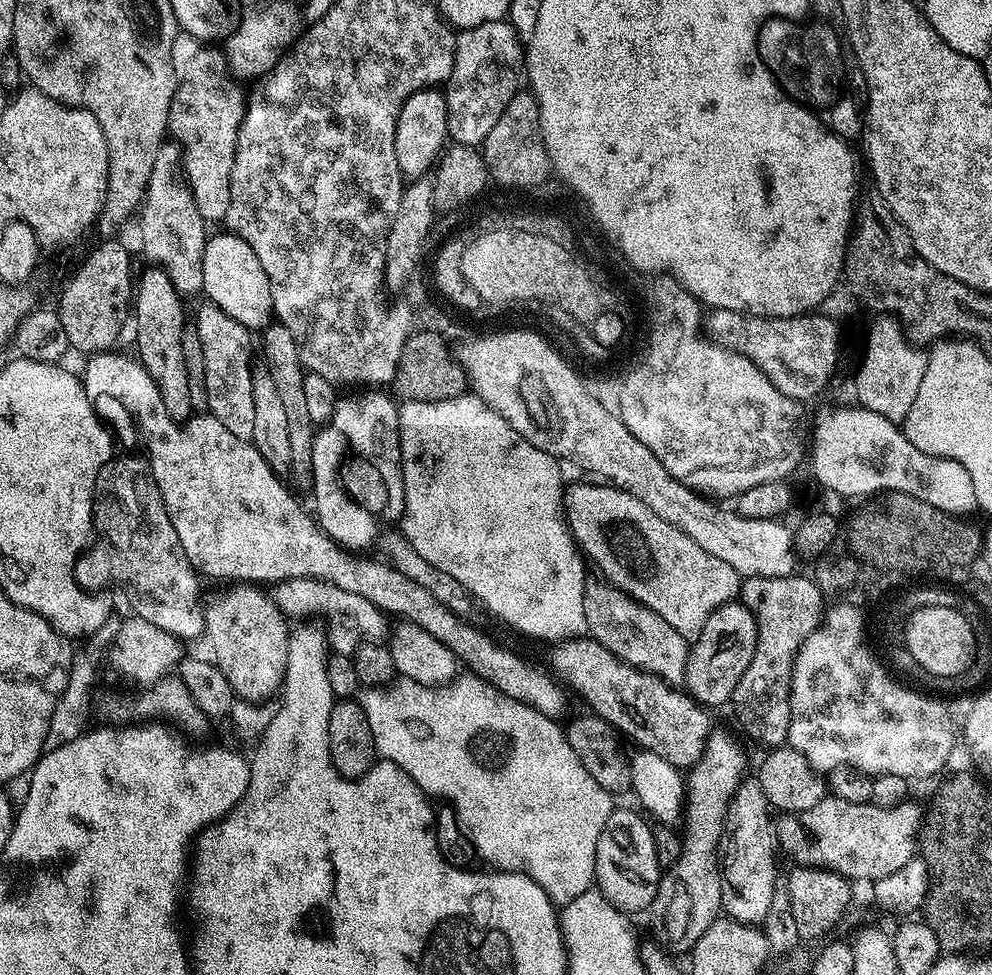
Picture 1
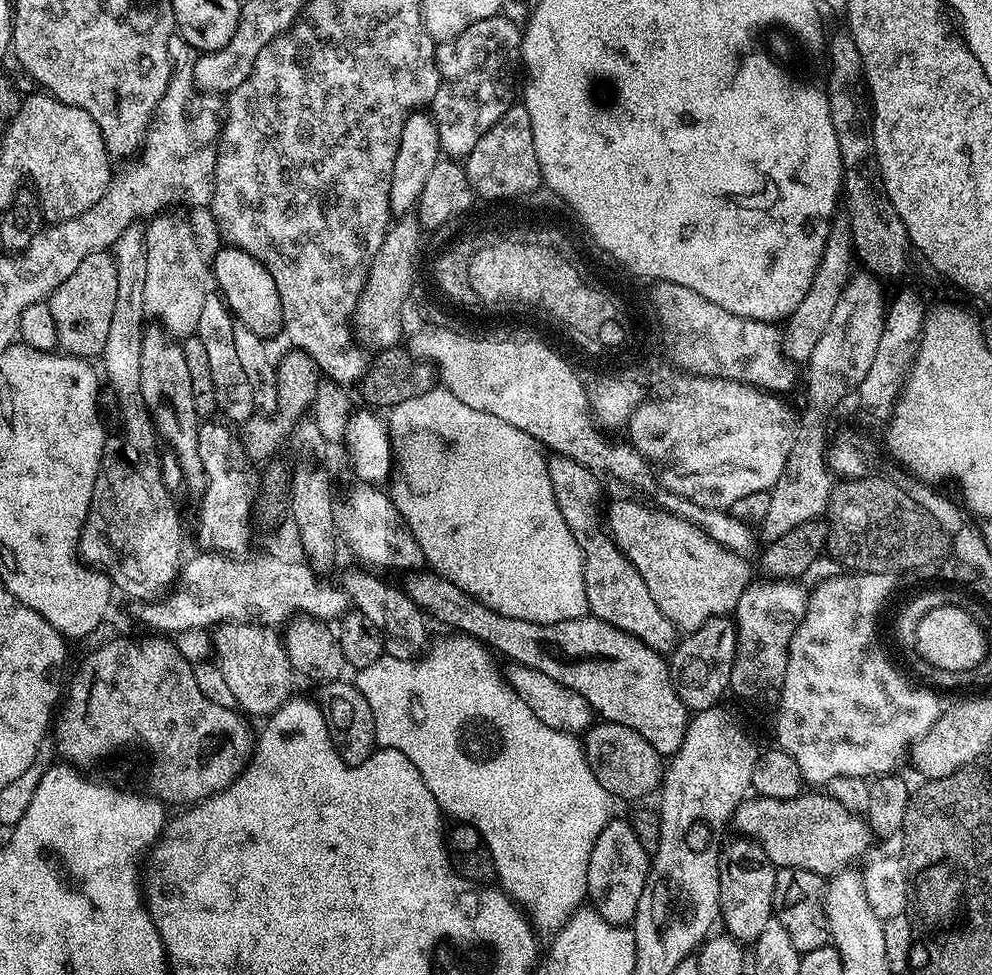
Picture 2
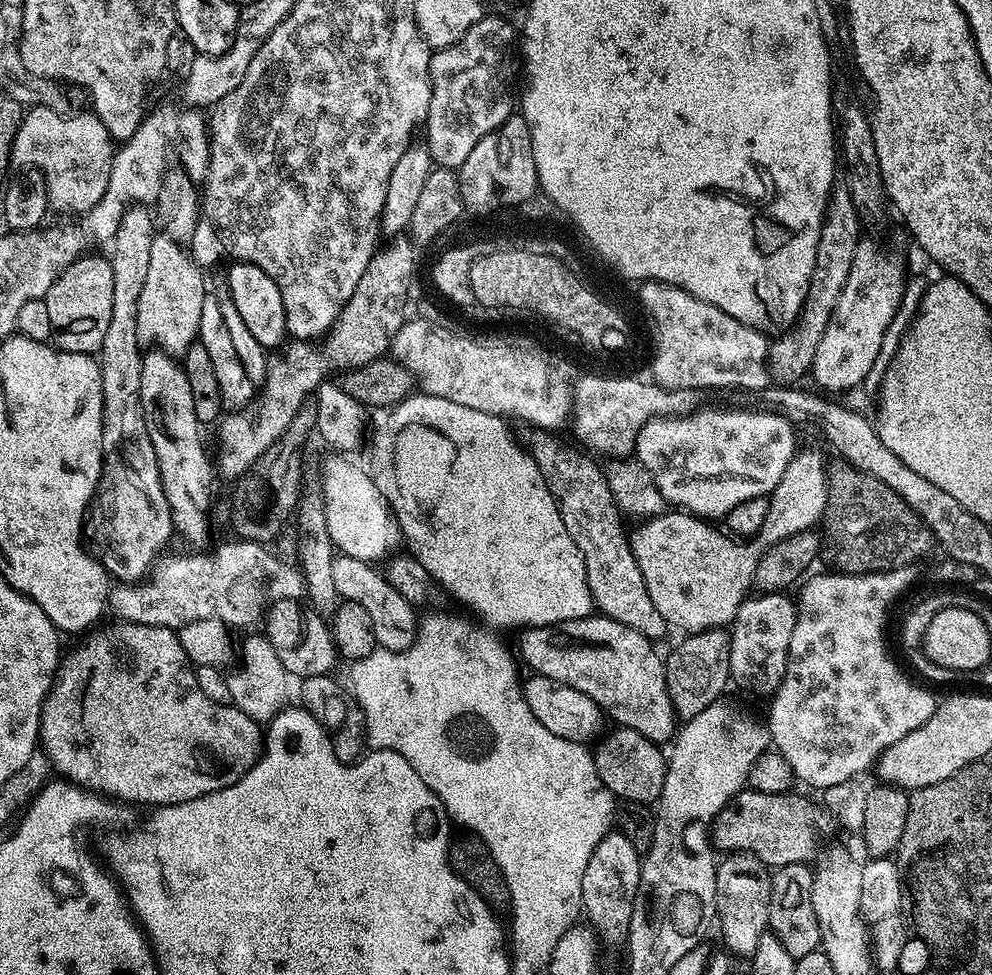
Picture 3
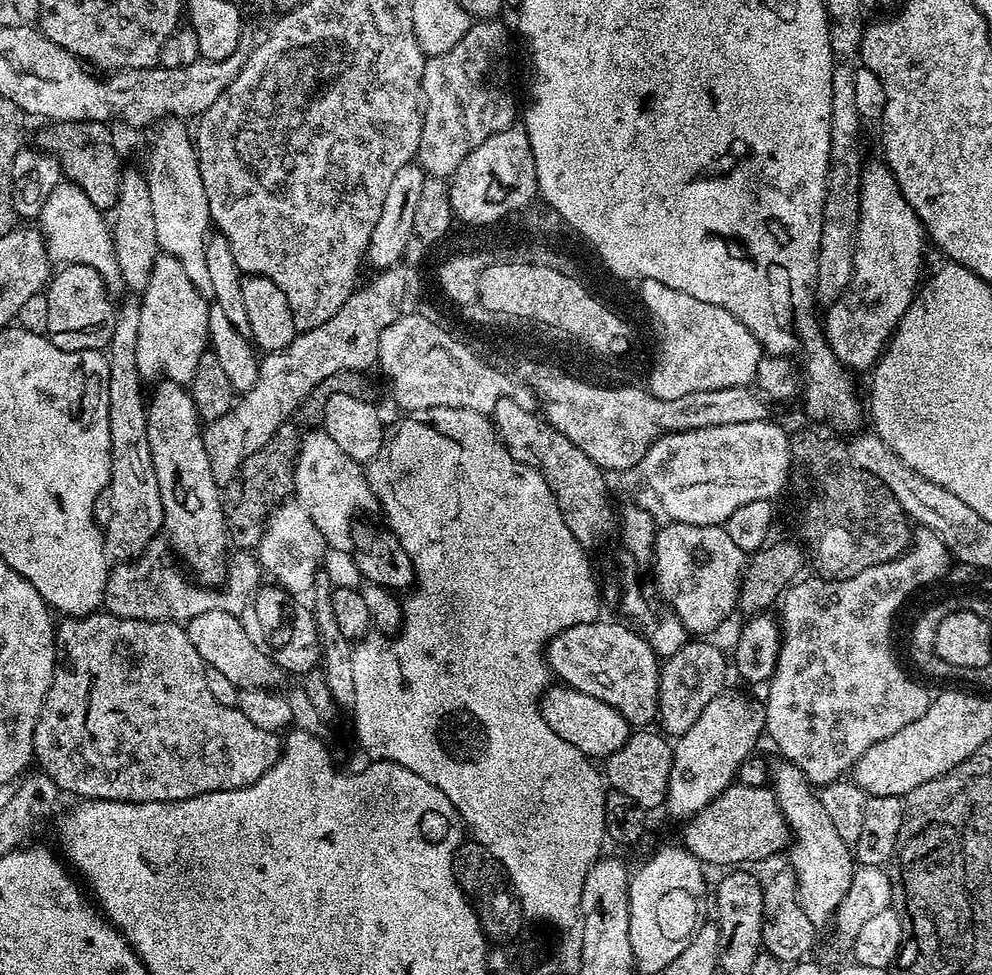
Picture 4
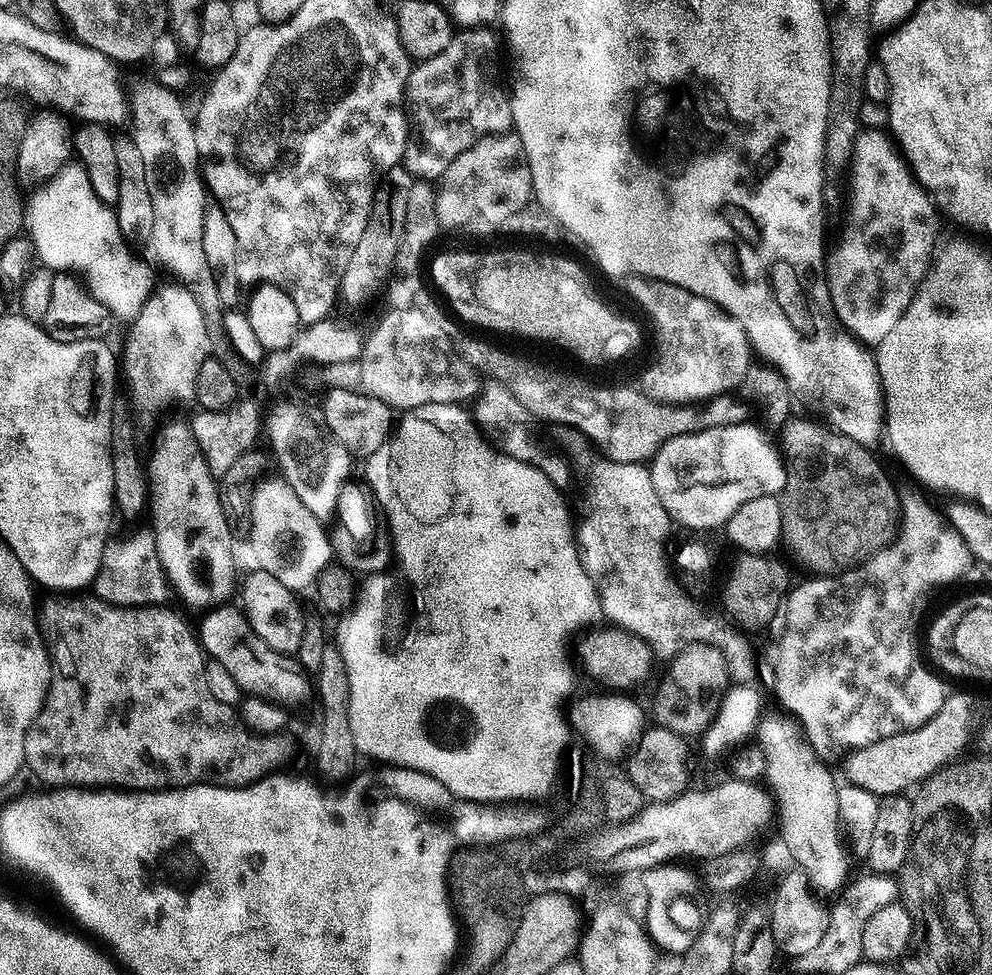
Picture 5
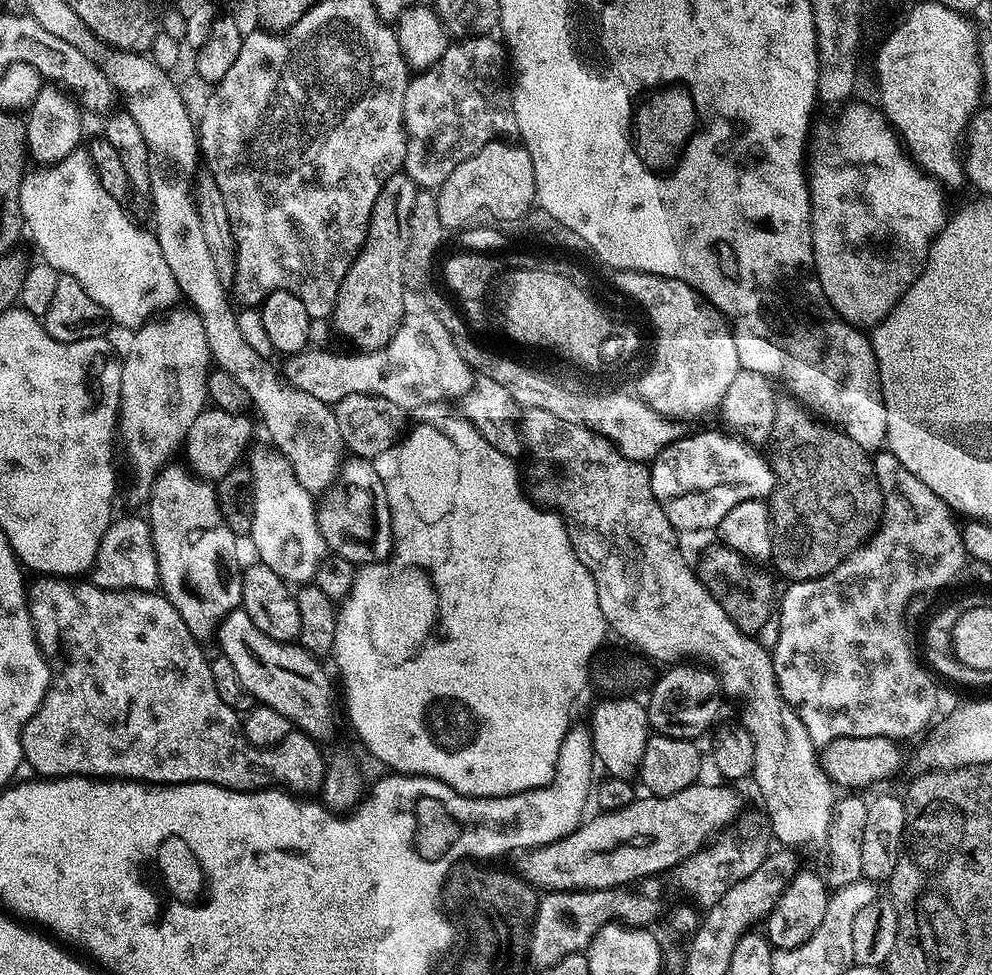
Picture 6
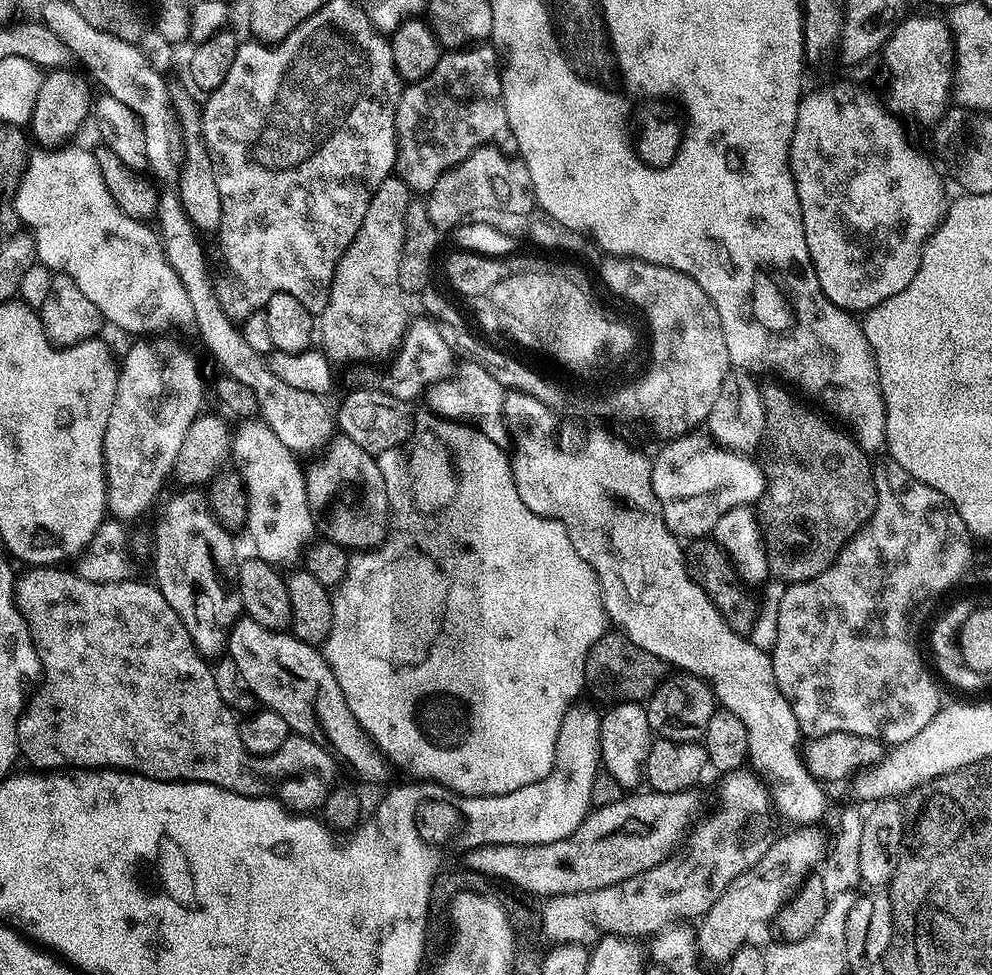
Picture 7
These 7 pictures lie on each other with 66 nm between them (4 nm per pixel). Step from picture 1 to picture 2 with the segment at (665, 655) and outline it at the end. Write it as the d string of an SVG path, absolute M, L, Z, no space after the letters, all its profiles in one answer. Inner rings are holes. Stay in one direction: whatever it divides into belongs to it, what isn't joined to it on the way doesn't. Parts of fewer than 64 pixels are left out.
M549 455L547 462L550 482L560 480L558 510L562 510L562 518L566 518L566 526L570 526L584 555L584 585L588 612L602 622L638 638L655 652L671 653L678 643L676 625L670 622L670 618L666 618L666 614L662 614L662 610L658 610L658 602L654 602L650 590L646 590L642 574L632 568L632 563L616 546L611 535L606 534L601 517L600 520L596 517L596 503L600 500L597 477L590 469L573 460L567 460L564 456Z

